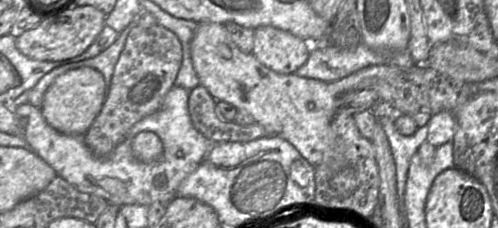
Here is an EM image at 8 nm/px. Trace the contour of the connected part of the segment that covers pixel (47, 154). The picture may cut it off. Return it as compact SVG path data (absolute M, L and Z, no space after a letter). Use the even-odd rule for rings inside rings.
M175 86L166 94L161 107L153 114L134 124L126 138L106 158L98 158L86 146L82 136L66 135L53 129L44 119L40 108L29 111L31 121L22 135L29 149L36 153L56 174L77 190L104 198L109 204L167 205L177 196L185 178L194 172L211 150L214 142L202 135L193 125L189 109L189 90ZM141 132L157 134L163 145L161 160L145 163L134 156L133 139Z

